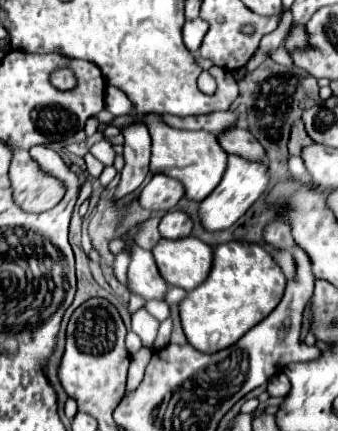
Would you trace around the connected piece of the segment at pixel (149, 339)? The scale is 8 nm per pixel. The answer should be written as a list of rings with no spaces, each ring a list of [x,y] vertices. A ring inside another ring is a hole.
[[[141,307],[137,313],[133,313],[133,325],[131,329],[139,335],[143,347],[155,349],[155,337],[157,337],[157,329],[159,329],[159,321],[153,319],[149,313],[145,313],[145,309]]]

